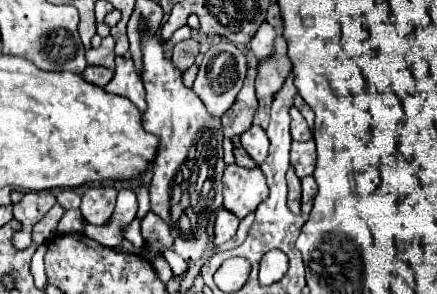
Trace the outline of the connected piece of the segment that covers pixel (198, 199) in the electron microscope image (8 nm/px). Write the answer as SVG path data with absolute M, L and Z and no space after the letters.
M157 36L143 38L143 82L147 90L147 110L143 112L143 128L159 138L159 148L153 160L153 180L151 180L151 210L161 216L175 238L173 252L179 254L187 264L197 262L209 248L207 224L211 214L223 204L221 196L221 174L225 168L223 162L223 132L219 118L213 118L197 94L187 88L181 80L181 72L173 66L171 60L165 58L161 40Z

